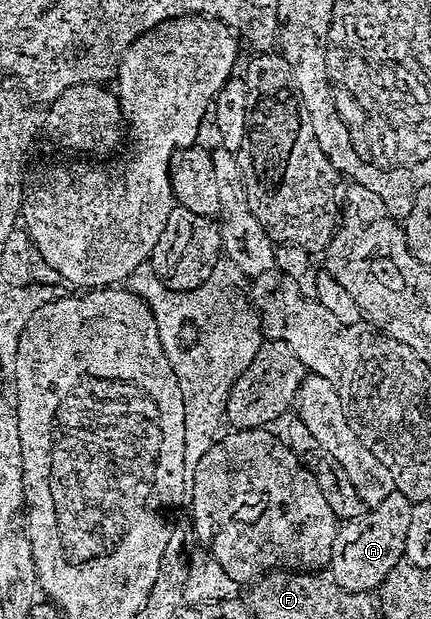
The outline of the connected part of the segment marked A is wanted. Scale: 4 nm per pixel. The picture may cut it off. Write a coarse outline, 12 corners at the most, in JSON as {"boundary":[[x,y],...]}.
{"boundary":[[395,491],[339,524],[328,566],[353,593],[404,561],[414,502]]}

